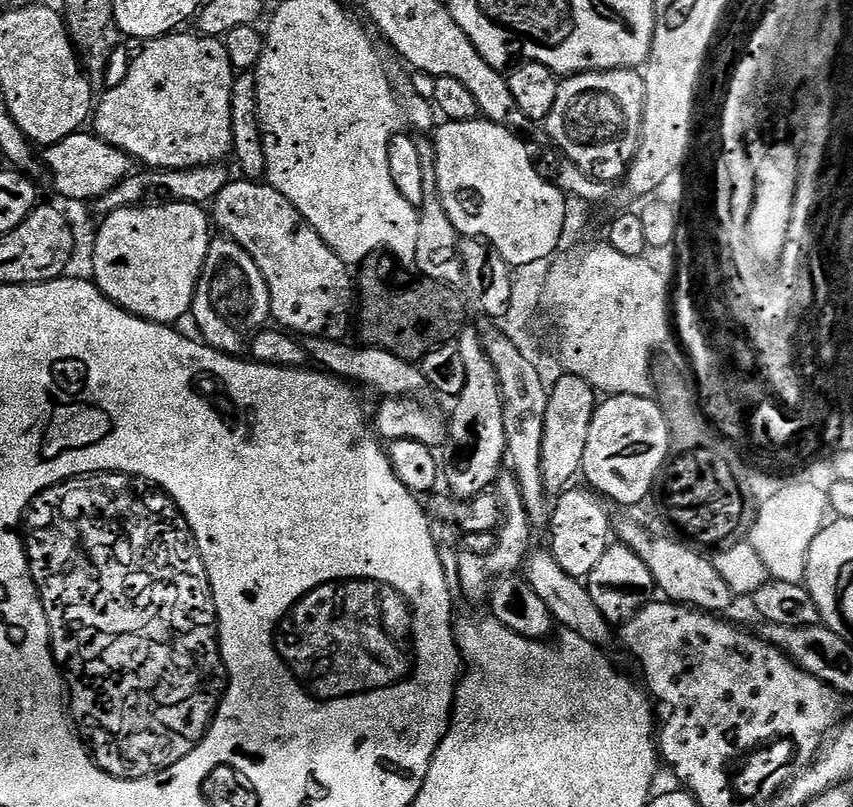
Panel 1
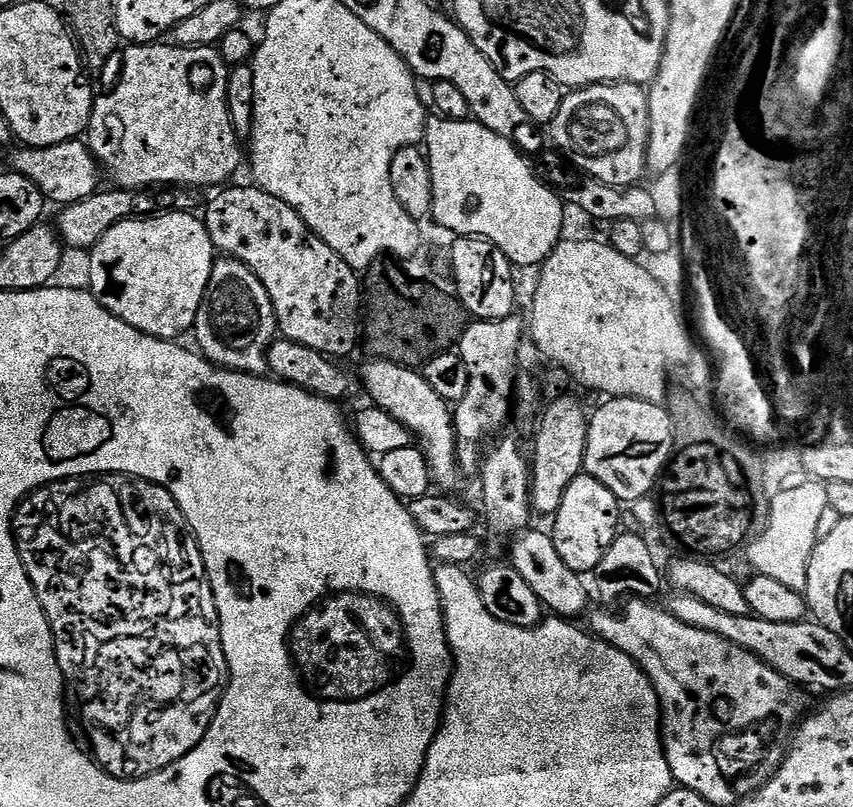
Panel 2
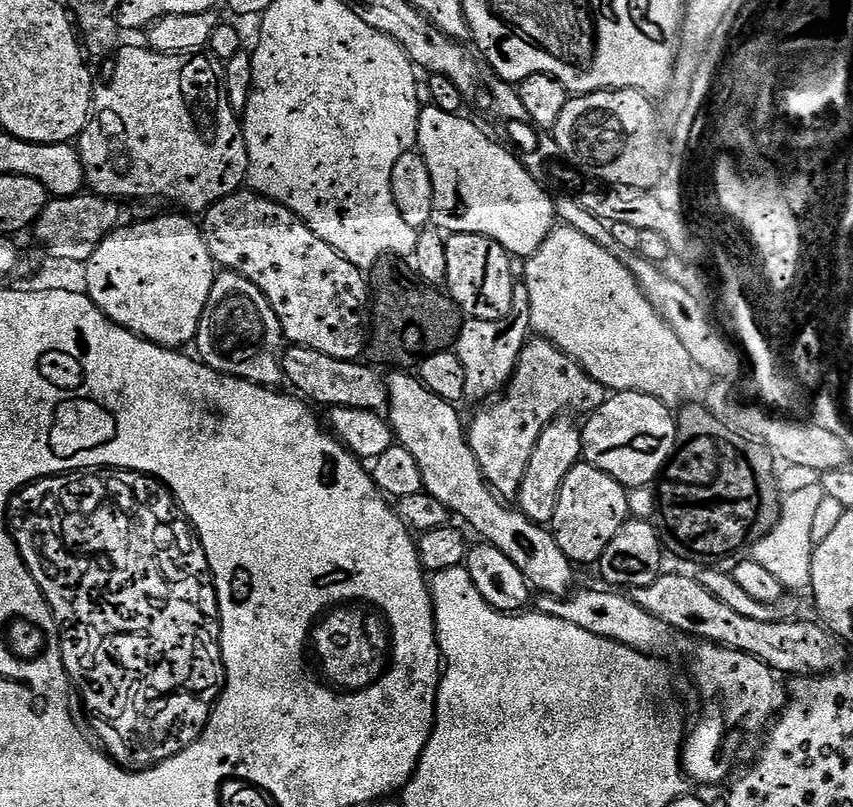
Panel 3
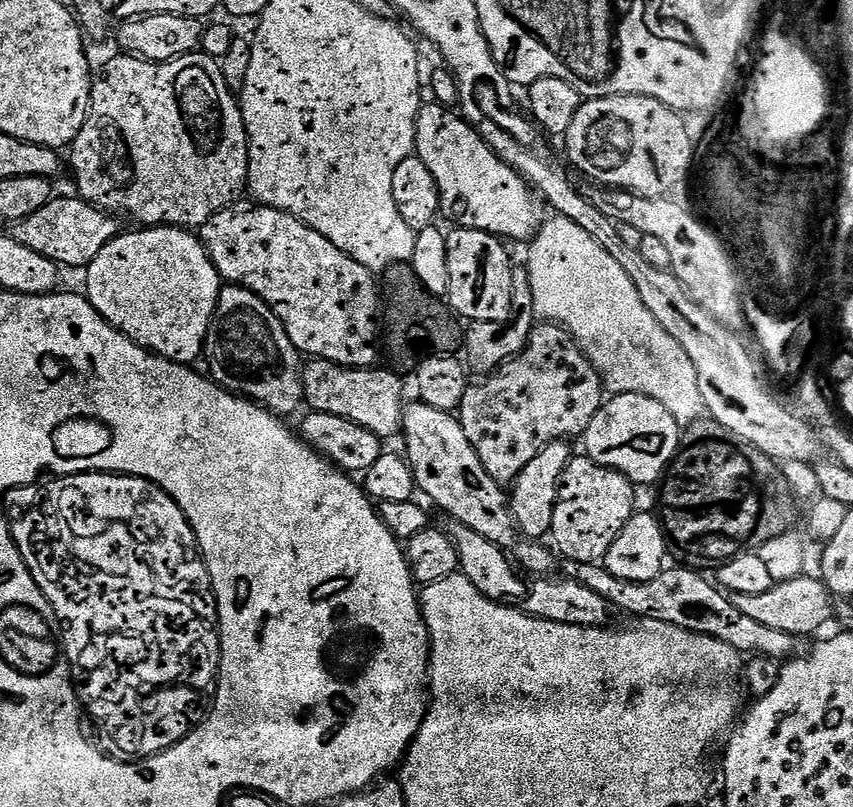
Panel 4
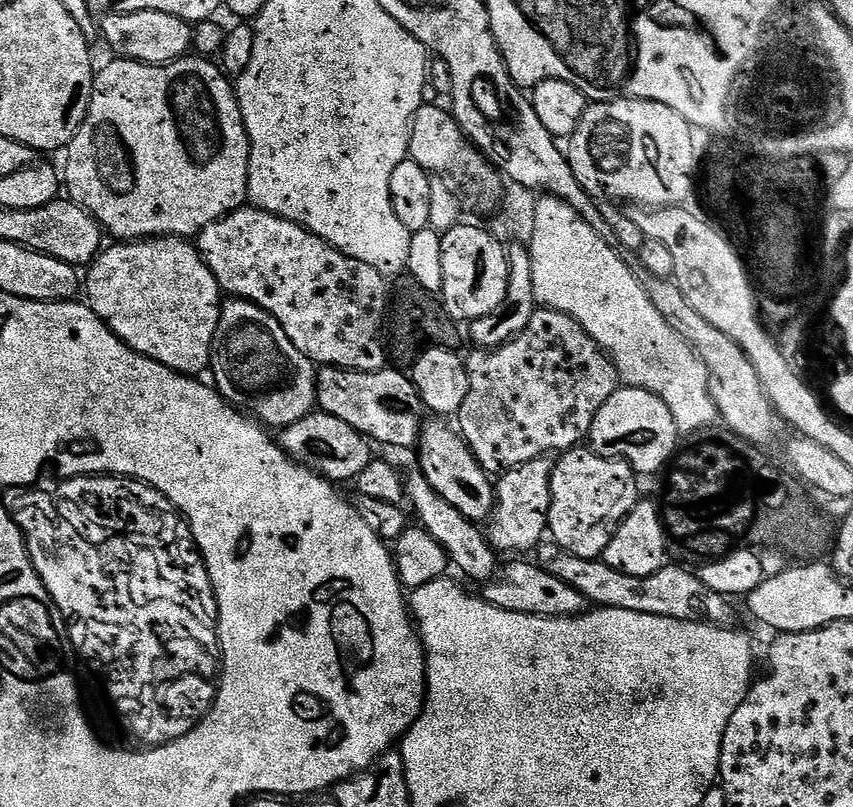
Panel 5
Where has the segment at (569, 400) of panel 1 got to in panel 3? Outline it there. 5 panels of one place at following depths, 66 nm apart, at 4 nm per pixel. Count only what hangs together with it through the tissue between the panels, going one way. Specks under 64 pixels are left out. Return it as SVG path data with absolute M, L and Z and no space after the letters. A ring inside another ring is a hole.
M569 418L552 420L546 430L538 438L538 446L534 446L534 454L530 454L530 466L526 466L526 474L522 478L518 497L519 511L536 524L551 525L554 510L558 506L558 494L562 490L562 482L574 466L581 463L584 455L584 438L581 425Z

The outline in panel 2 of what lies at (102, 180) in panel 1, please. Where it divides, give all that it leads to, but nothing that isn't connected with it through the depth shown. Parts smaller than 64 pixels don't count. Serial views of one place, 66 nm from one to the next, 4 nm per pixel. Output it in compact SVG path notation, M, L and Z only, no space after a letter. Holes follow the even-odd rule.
M83 139L67 140L54 146L45 148L17 147L17 152L12 156L11 171L29 176L38 186L45 201L56 203L56 206L67 206L92 196L101 187L102 169L92 155L92 149Z

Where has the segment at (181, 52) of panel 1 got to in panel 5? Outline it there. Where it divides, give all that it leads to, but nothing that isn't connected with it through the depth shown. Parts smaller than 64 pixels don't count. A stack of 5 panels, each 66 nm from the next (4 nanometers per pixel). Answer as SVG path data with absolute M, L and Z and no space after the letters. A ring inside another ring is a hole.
M189 54L182 60L173 60L171 64L143 64L137 60L112 58L104 69L95 73L92 82L92 97L88 103L88 113L82 126L76 131L76 137L66 146L68 157L62 164L62 184L67 199L86 209L100 223L101 229L108 232L116 242L146 240L158 236L179 236L195 238L210 222L218 222L223 216L229 216L249 203L248 167L250 166L250 142L246 134L244 119L240 113L240 104L236 101L236 89L233 81L211 59Z

